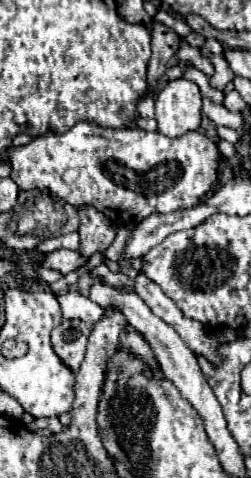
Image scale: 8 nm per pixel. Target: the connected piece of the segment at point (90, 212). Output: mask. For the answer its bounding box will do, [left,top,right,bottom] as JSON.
[80,206,116,256]

